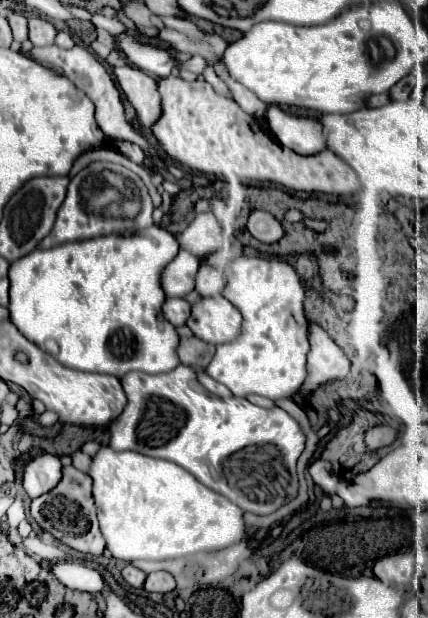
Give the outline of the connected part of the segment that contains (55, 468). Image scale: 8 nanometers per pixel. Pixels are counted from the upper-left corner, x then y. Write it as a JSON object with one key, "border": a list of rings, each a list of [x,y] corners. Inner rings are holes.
{"border":[[[40,455],[36,459],[32,459],[26,467],[24,467],[24,489],[30,495],[30,499],[36,499],[48,491],[52,491],[52,487],[56,487],[56,483],[60,483],[60,475],[62,475],[62,463],[56,455]]]}

